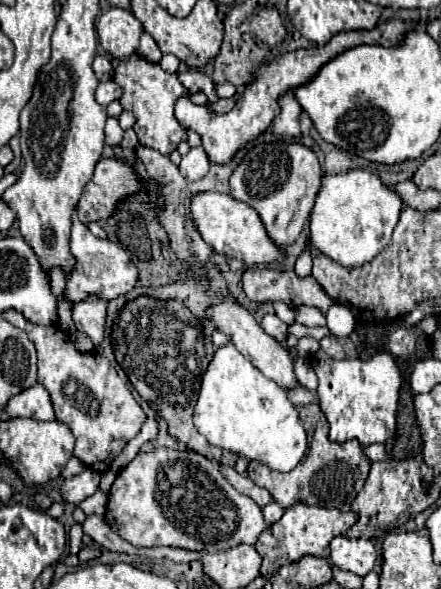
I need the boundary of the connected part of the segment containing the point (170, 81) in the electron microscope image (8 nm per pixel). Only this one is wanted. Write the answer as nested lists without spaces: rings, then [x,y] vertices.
[[[138,54],[130,56],[126,62],[112,60],[112,66],[114,66],[114,80],[124,88],[120,104],[124,106],[124,110],[130,110],[136,116],[134,132],[140,144],[154,148],[160,154],[170,154],[172,150],[176,150],[176,146],[182,140],[186,140],[186,130],[174,118],[174,104],[180,96],[186,96],[186,98],[190,96],[190,92],[178,80],[178,74],[164,72],[160,64],[148,62]]]

